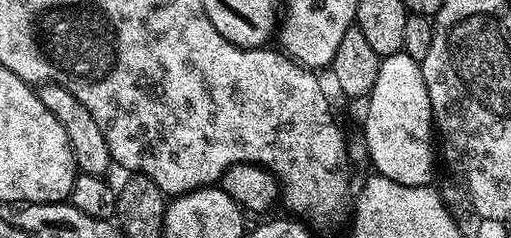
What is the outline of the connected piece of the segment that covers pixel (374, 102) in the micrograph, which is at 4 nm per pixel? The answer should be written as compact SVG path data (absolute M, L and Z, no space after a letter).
M403 52L381 58L378 80L374 80L374 88L366 99L366 105L368 111L364 114L364 142L376 165L375 173L398 184L429 185L433 181L434 123L420 63Z

